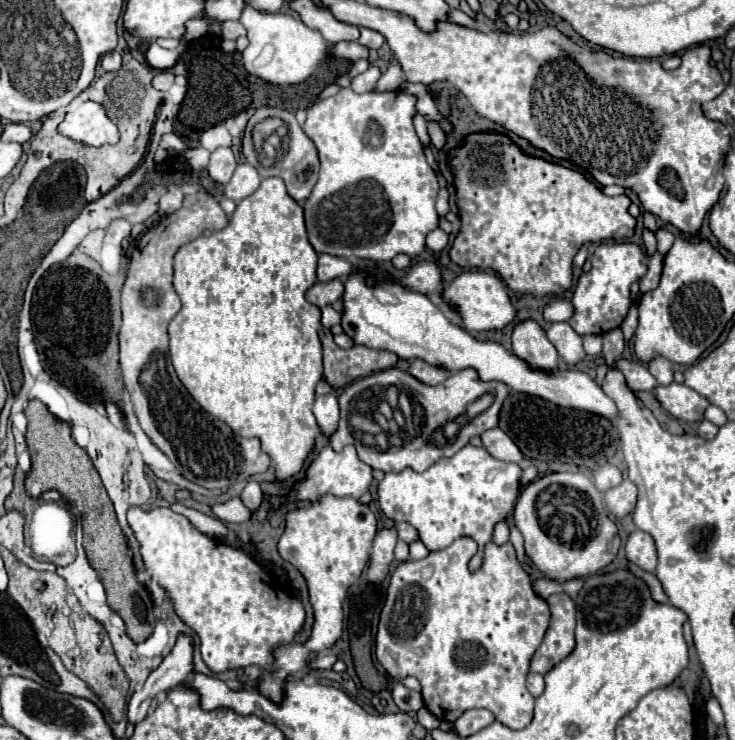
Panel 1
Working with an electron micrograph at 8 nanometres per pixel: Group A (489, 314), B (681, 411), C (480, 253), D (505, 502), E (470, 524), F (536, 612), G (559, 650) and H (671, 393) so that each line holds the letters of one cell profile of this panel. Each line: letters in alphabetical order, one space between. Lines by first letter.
A
B H
C
D E
F
G

